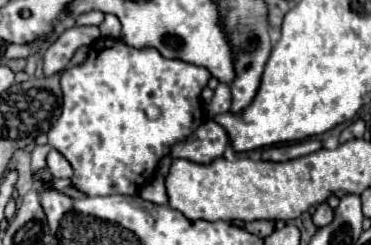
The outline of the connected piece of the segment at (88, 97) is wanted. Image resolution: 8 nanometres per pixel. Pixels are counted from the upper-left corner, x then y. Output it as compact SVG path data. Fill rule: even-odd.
M100 38L90 46L84 64L62 72L62 112L48 130L48 144L56 148L74 168L72 184L88 196L128 194L136 196L142 184L152 178L170 146L184 140L204 122L200 92L208 84L210 72L182 60L168 60L158 50L126 46L118 38Z

